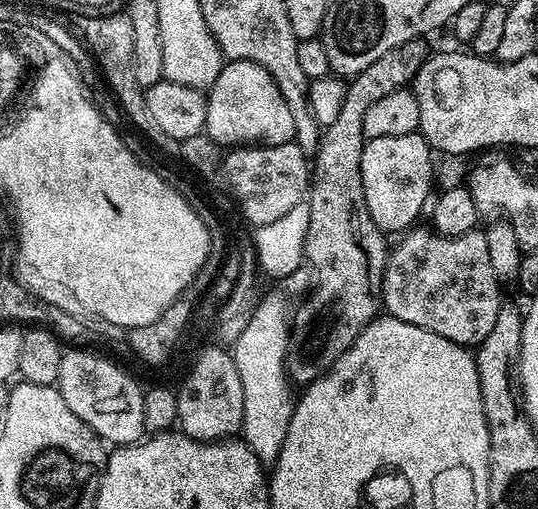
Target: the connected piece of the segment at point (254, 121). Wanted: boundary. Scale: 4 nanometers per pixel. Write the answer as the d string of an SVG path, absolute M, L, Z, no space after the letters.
M250 60L226 62L208 90L206 101L205 133L222 147L282 145L296 136L294 119L278 85L263 66Z

